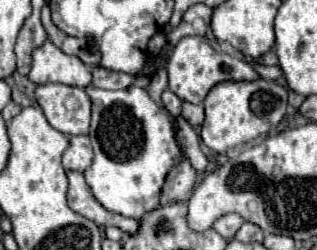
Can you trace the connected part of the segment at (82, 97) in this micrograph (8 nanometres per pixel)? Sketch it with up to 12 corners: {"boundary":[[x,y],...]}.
{"boundary":[[38,85],[36,103],[64,135],[90,127],[80,87]]}

